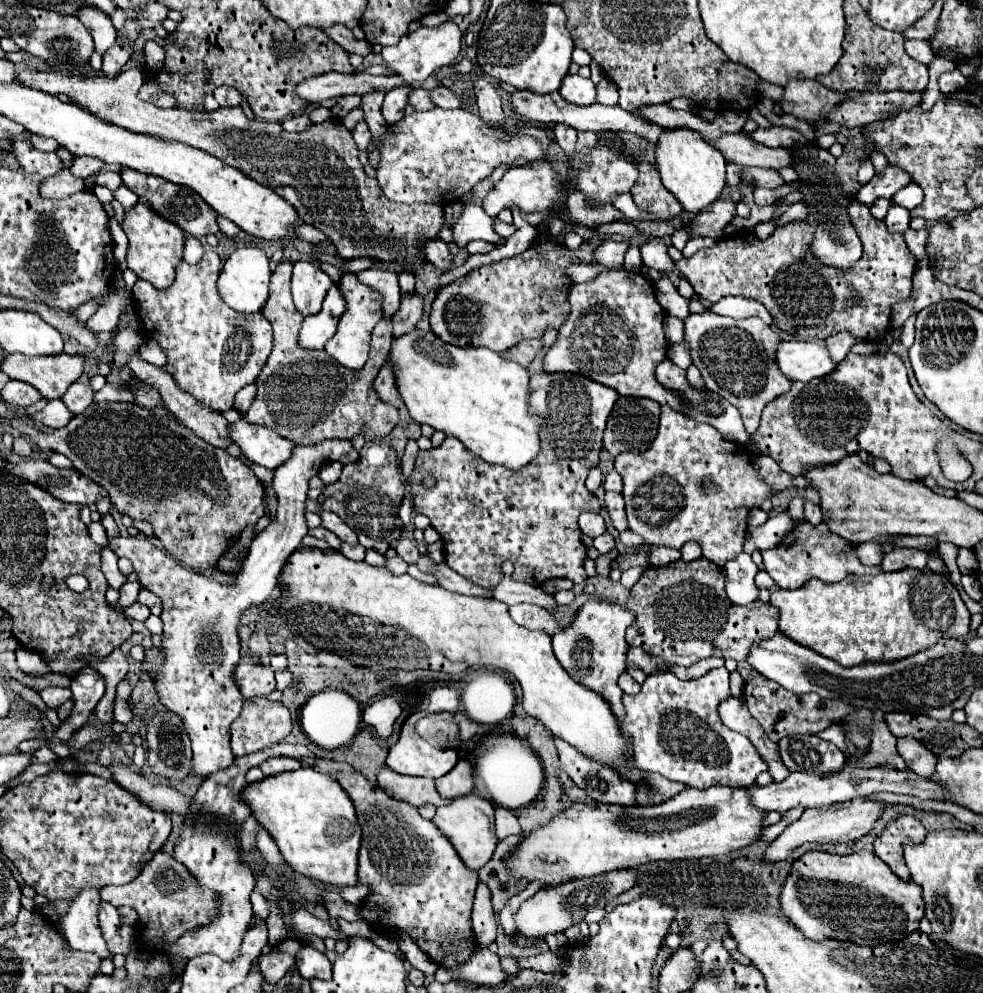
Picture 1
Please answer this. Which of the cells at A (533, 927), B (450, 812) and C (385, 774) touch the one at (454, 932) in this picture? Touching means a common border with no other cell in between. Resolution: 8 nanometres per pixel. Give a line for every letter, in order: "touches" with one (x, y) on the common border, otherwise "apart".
A: apart
B: touches (453, 847)
C: touches (396, 798)

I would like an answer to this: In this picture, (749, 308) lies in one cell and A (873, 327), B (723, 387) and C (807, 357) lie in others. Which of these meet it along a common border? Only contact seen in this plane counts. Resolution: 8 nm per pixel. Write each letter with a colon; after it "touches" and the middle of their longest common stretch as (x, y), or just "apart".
A: touches (748, 298)
B: touches (740, 319)
C: apart

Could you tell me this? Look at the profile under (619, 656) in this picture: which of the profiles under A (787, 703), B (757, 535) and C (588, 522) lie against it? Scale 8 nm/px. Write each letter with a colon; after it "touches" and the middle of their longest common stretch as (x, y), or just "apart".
A: apart
B: apart
C: apart

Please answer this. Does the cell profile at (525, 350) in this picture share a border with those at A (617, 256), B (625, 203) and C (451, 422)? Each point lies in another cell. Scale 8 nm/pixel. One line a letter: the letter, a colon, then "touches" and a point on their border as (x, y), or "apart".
A: apart
B: apart
C: touches (512, 361)

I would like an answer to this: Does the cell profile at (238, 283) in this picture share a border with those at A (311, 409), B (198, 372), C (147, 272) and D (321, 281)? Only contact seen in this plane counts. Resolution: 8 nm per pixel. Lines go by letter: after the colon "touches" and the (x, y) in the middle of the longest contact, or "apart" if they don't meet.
A: touches (268, 289)
B: touches (223, 300)
C: apart
D: apart

